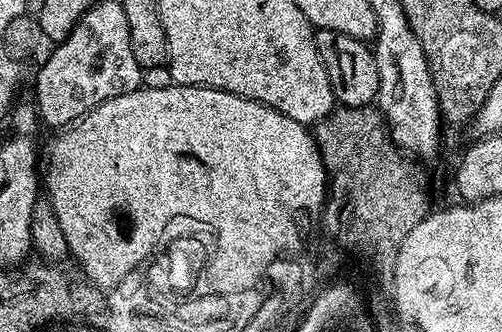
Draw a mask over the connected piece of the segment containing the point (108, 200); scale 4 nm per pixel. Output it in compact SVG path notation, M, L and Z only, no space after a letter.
M166 84L160 89L140 87L132 93L117 95L101 103L70 127L64 128L60 132L63 134L52 143L47 153L47 170L42 170L41 181L45 186L45 196L51 201L53 215L57 215L57 223L61 223L61 231L65 234L67 253L75 256L76 263L83 268L82 276L92 286L111 285L111 281L119 281L119 277L123 277L123 269L131 269L131 265L135 265L135 261L139 261L139 257L151 249L151 241L155 241L155 233L159 233L163 217L171 217L171 213L191 213L191 217L203 217L203 221L211 221L211 225L219 229L219 245L223 245L223 249L219 249L219 261L215 261L215 265L219 265L219 269L215 269L215 285L219 285L219 289L235 289L235 285L247 285L247 281L259 273L259 265L263 265L271 253L279 253L279 249L295 245L295 241L307 233L307 225L320 224L324 202L329 197L329 186L312 130L273 107L245 99L241 95L233 95L224 89L210 89L204 85Z

